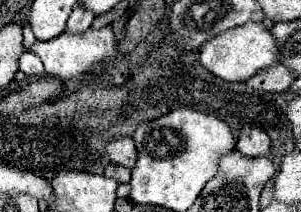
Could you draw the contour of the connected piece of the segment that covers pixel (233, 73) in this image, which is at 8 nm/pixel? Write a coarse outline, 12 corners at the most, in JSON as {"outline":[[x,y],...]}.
{"outline":[[261,22],[207,40],[199,62],[217,78],[243,82],[279,62]]}

